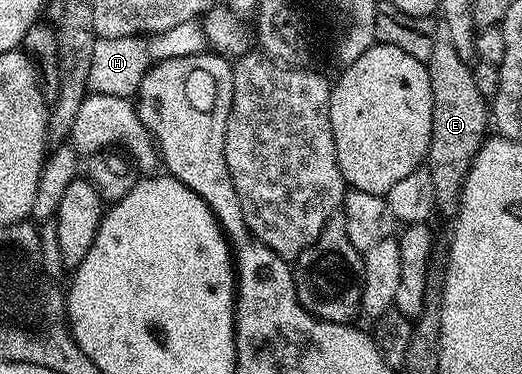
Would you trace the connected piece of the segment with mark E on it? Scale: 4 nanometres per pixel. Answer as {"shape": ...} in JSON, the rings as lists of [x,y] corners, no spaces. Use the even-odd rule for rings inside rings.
{"shape":[[[442,21],[435,23],[433,42],[430,44],[429,54],[426,56],[425,62],[429,73],[429,85],[433,93],[431,144],[427,150],[425,166],[429,169],[429,173],[433,173],[436,208],[451,217],[456,214],[467,171],[471,167],[472,161],[475,160],[476,153],[482,149],[489,135],[487,132],[487,127],[489,131],[489,103],[488,100],[481,97],[481,93],[477,89],[472,64],[463,59],[461,53],[457,53],[457,49],[453,49],[453,40],[449,37],[449,25],[445,25]]]}

